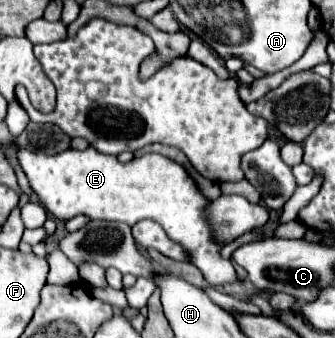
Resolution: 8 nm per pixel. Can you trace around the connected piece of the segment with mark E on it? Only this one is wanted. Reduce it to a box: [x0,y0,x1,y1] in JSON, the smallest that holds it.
[18,147,238,285]

